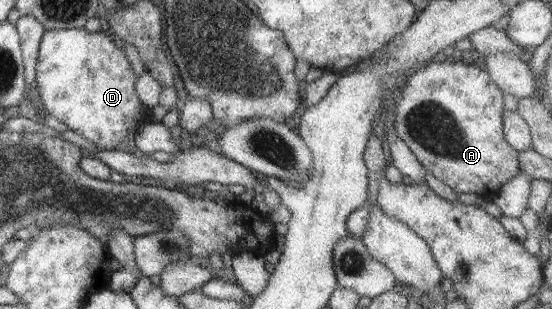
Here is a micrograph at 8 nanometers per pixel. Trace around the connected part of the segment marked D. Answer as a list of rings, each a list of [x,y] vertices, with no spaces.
[[[83,27],[66,30],[45,30],[40,39],[35,64],[36,94],[40,96],[43,108],[64,123],[68,130],[90,140],[103,150],[120,149],[120,143],[127,140],[128,131],[142,129],[144,123],[153,122],[150,107],[147,107],[134,92],[137,77],[121,50],[116,47],[109,35],[98,31],[88,33]]]

